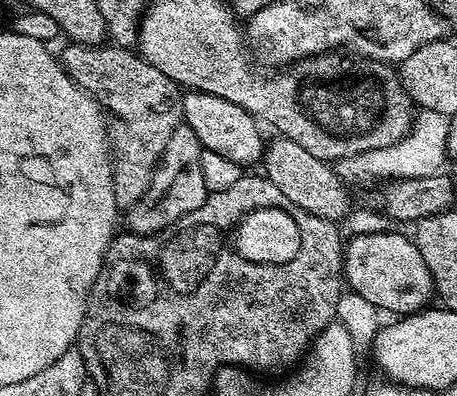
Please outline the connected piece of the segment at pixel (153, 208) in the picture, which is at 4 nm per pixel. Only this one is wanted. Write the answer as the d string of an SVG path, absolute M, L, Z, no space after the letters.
M183 121L176 127L153 173L152 181L149 182L148 194L125 212L124 223L127 223L127 230L131 234L152 235L163 231L180 216L194 212L204 203L209 191L204 185L204 177L201 176L200 153L203 150L202 143L190 126Z

